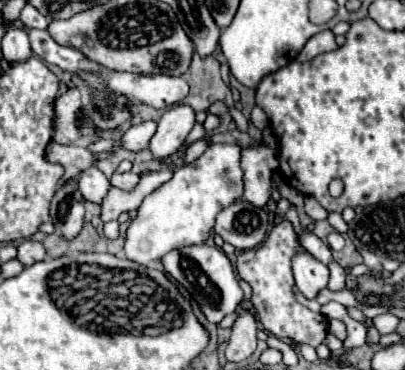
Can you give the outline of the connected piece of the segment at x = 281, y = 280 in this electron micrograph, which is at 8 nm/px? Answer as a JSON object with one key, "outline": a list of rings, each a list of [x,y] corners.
{"outline":[[[284,219],[282,223],[276,223],[272,231],[268,233],[266,241],[254,249],[242,251],[236,259],[236,271],[238,275],[250,283],[252,287],[252,311],[256,313],[256,319],[262,323],[262,327],[278,337],[278,339],[290,339],[292,343],[306,343],[310,347],[318,347],[324,343],[328,335],[328,319],[320,311],[310,311],[302,303],[298,303],[294,295],[294,273],[292,273],[292,259],[298,253],[304,253],[304,245],[300,243],[300,235],[296,233],[294,225]]]}

